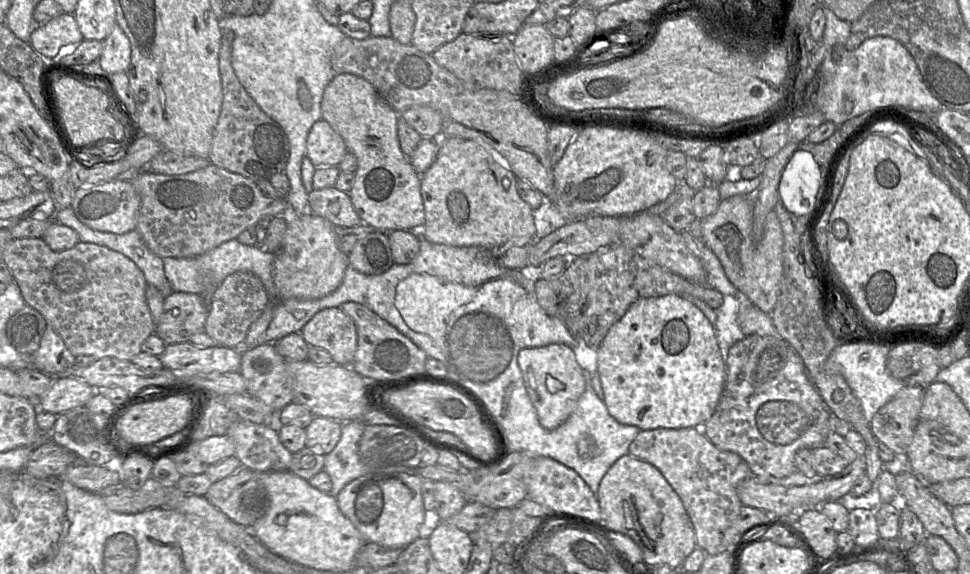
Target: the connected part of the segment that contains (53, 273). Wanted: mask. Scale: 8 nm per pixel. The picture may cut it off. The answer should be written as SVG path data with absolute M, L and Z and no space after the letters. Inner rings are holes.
M21 238L6 245L3 261L12 272L26 305L43 315L75 357L87 355L97 360L113 357L131 361L142 352L142 344L155 332L155 323L146 302L148 284L145 276L131 259L117 251L88 242L79 242L69 250L53 251L43 238Z

